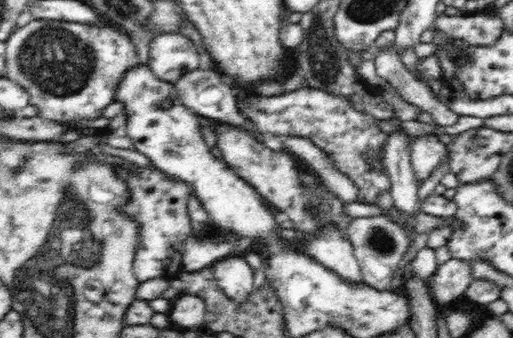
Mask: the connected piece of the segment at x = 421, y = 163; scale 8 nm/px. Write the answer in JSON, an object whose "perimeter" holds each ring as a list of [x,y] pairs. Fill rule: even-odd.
{"perimeter":[[[435,134],[421,135],[410,142],[411,164],[417,180],[429,178],[429,174],[447,156],[447,148]]]}

